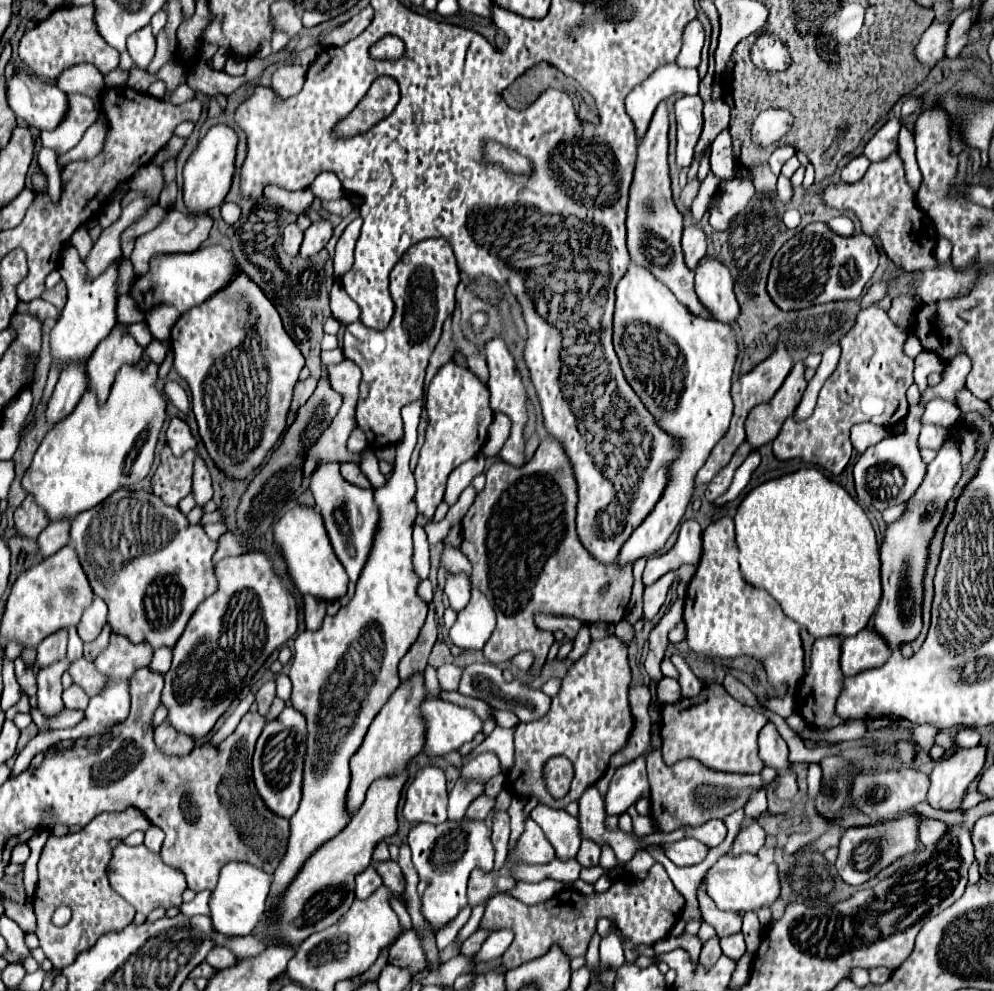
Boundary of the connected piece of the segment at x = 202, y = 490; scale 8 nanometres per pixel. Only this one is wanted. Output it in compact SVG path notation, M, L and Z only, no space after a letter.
M200 456L196 458L196 464L193 467L192 494L194 494L196 502L198 502L198 506L204 506L212 498L211 475Z

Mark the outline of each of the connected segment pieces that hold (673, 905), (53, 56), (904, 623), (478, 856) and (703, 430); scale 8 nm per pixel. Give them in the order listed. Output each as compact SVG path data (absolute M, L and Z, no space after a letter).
M654 864L644 882L638 884L634 880L616 880L610 886L610 890L604 894L584 896L578 892L564 890L546 902L540 902L536 906L526 906L520 900L500 892L488 900L480 926L510 928L516 934L512 946L502 956L502 966L510 970L510 968L522 966L524 962L544 956L548 948L554 944L560 944L570 958L584 956L588 950L588 942L596 930L596 920L600 916L616 918L617 927L625 937L623 945L625 961L634 963L638 958L638 952L634 951L634 947L640 944L654 946L658 940L668 936L676 920L680 918L682 908L684 908L684 898L674 888L664 866Z
M80 6L80 8L58 8L46 22L30 28L20 40L20 58L34 70L34 74L56 80L62 70L76 64L94 64L102 74L112 72L118 68L118 52L108 46L94 26L94 8Z
M946 440L940 446L938 456L928 464L926 476L916 490L916 494L906 502L904 514L886 528L880 546L882 560L882 602L876 610L874 626L876 634L882 634L884 642L888 642L890 650L898 650L900 646L914 642L922 630L922 598L924 598L924 574L928 564L930 542L936 534L936 528L942 520L948 500L952 498L954 486L962 476L960 468L960 452L956 450L952 440Z
M468 818L460 822L444 822L444 824L416 824L408 834L408 844L412 848L412 862L418 870L420 880L428 884L422 894L422 916L430 924L430 932L436 934L448 922L452 922L462 908L468 906L468 878L472 870L480 868L490 872L494 866L494 846L490 840L492 830L480 820L472 822Z
M634 262L616 286L612 322L612 342L626 382L654 414L660 428L680 442L680 458L670 466L670 482L660 502L634 530L616 558L624 566L664 548L692 500L696 472L726 434L732 418L730 378L738 356L738 342L728 324L696 318L662 282Z

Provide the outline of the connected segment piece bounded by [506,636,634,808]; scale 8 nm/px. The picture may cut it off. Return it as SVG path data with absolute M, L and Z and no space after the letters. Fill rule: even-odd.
M616 636L592 640L586 654L576 660L570 666L568 674L562 678L560 694L552 698L552 708L548 710L548 714L536 722L516 726L516 764L506 776L508 792L524 798L536 796L550 808L564 808L566 804L578 800L588 786L596 784L596 780L606 772L610 756L626 744L634 726L628 704L630 680L632 674L628 666L628 648L624 648L624 644ZM556 754L566 756L574 766L570 792L558 800L548 792L542 778L546 760Z

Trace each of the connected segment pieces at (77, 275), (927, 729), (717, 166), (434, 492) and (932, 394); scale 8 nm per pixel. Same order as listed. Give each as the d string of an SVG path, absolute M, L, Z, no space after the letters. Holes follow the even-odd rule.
M70 246L62 254L60 262L60 274L68 288L68 302L62 310L62 316L58 318L52 334L50 334L50 352L52 360L60 362L64 366L66 362L86 362L88 356L96 350L96 346L110 334L110 330L116 326L116 302L118 302L118 262L112 262L104 274L100 274L94 280L88 280L86 266L78 258L78 252Z
M900 720L900 722L894 722L894 724L890 724L890 726L908 728L908 730L912 732L914 740L916 740L916 742L918 742L922 748L932 748L932 746L934 746L934 738L936 738L936 734L940 732L940 730L938 730L938 726L930 726L930 724L916 726L916 724L908 722L908 720Z
M728 130L720 132L720 134L716 136L716 140L712 142L710 164L712 164L710 170L712 170L720 180L724 180L724 178L736 174L738 164L736 164L736 158L734 158L734 154L732 154L732 140L730 140Z
M448 362L444 368L438 370L438 374L426 387L426 414L428 414L426 442L420 450L414 476L418 484L416 490L418 512L424 518L432 520L434 510L444 500L446 480L450 472L464 464L464 460L470 460L474 454L478 454L484 446L488 426L494 417L490 407L488 386L470 370L454 362ZM464 428L470 432L464 432Z
M964 354L956 356L952 362L946 364L942 382L936 384L936 386L926 388L926 394L920 398L918 405L925 407L926 404L928 404L932 398L936 398L936 396L954 402L954 394L956 394L958 390L962 390L964 380L966 380L966 374L970 372L970 366L972 366L972 364L970 364L970 358L966 358Z

